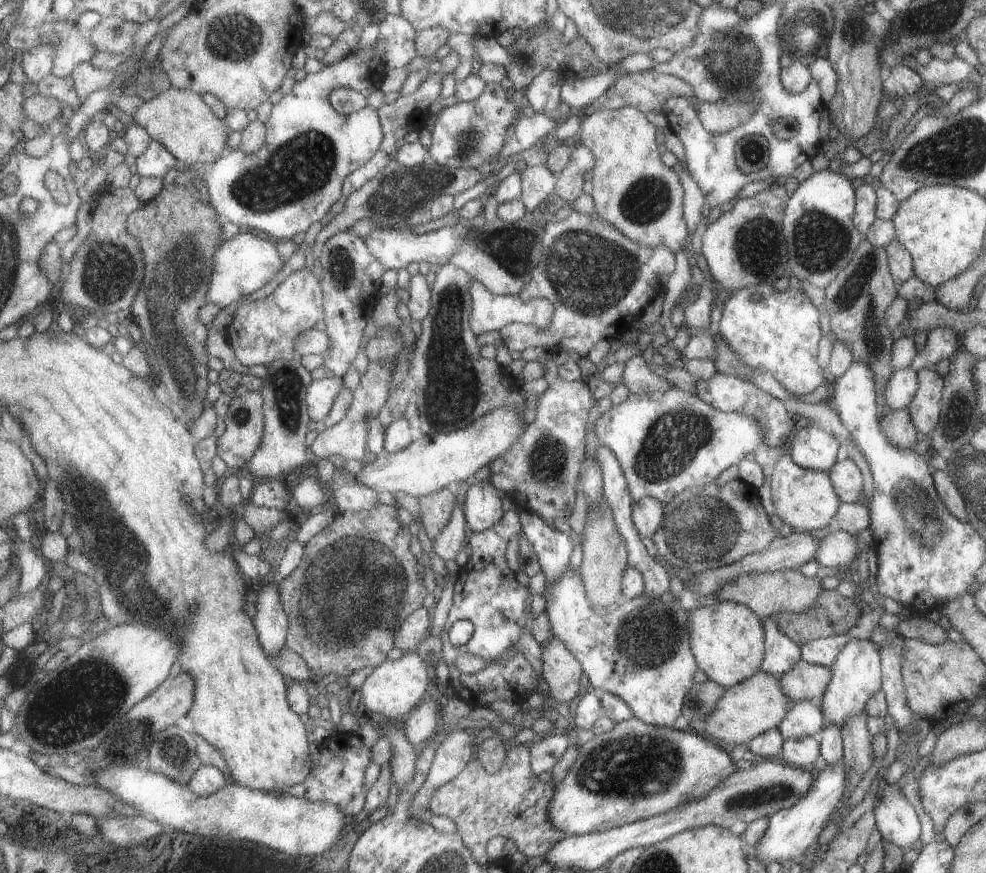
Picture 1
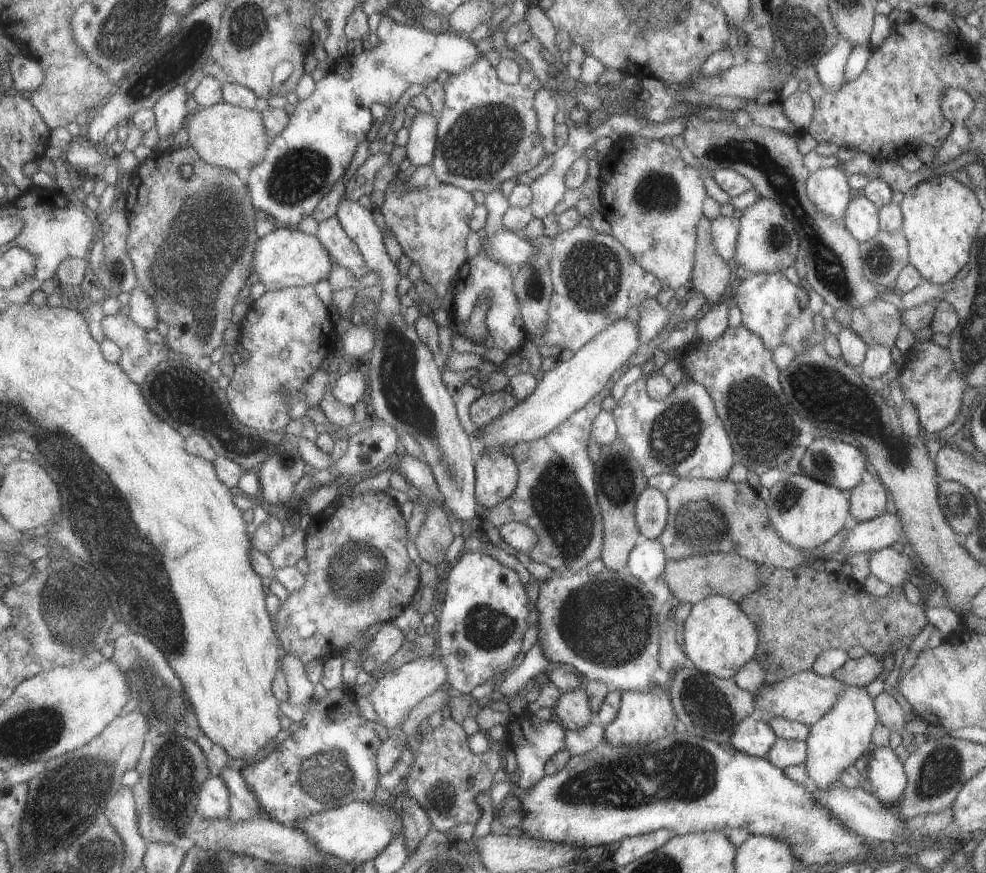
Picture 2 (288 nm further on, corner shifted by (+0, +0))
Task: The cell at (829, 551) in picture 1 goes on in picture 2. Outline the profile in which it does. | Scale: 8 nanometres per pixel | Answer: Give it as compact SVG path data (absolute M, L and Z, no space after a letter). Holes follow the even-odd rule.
M881 548L881 550L869 552L867 574L875 576L877 580L881 580L893 588L901 588L903 582L911 574L917 574L917 572L905 554L893 552L893 548Z

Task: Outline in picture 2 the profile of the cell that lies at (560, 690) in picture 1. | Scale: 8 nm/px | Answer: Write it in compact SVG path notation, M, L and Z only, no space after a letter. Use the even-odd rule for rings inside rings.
M579 686L575 690L563 692L555 714L567 730L581 730L583 726L591 724L595 720L595 712L591 710L591 698L587 694L587 688Z

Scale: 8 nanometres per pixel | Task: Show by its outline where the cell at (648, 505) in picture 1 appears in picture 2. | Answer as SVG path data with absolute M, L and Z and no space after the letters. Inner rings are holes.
M649 488L637 500L637 522L643 540L657 540L669 524L671 506L665 492Z

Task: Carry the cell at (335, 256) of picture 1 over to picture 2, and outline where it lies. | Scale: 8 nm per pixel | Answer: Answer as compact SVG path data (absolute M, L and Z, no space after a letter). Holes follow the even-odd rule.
M337 214L325 220L323 224L319 224L317 238L331 252L331 256L335 256L335 262L341 268L347 268L357 280L363 278L367 272L371 272L371 268L367 266L367 260L363 258L363 252L359 250L357 242L347 234Z

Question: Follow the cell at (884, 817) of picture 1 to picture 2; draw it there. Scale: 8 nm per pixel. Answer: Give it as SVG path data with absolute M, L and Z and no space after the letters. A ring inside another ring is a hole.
M889 746L881 750L869 750L867 756L867 792L873 794L881 806L895 810L895 804L907 786L903 762L895 758Z

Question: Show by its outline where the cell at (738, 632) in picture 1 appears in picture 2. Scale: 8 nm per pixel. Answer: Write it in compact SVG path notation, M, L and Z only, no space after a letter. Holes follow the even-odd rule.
M711 596L693 606L683 628L685 628L683 648L691 660L691 666L697 666L707 674L731 680L747 662L755 658L759 642L757 628L751 622L751 618L741 610L741 606L727 596Z

